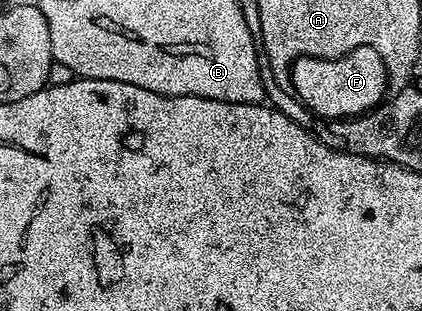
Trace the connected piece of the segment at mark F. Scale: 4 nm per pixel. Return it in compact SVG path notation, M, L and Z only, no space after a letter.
M367 44L352 45L352 48L335 55L316 55L312 52L296 53L285 64L290 74L293 93L308 109L324 118L354 118L356 114L376 105L388 86L388 74L378 50Z

